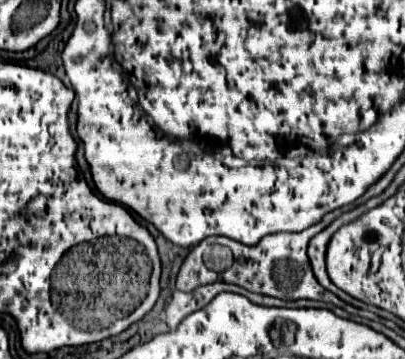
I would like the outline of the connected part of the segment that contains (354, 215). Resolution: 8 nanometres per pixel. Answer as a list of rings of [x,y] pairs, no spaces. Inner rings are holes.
[[[367,204],[357,206],[355,210],[351,210],[351,212],[343,214],[343,216],[339,216],[339,218],[337,218],[337,220],[335,220],[329,228],[325,228],[323,232],[319,232],[319,234],[317,234],[317,236],[309,242],[307,254],[309,254],[309,260],[311,260],[311,266],[313,266],[315,278],[319,280],[319,284],[321,284],[323,288],[331,290],[331,292],[333,292],[333,294],[337,294],[341,300],[345,300],[345,302],[349,302],[349,304],[353,304],[353,306],[357,306],[357,308],[371,310],[371,312],[379,314],[379,312],[381,312],[381,308],[369,306],[369,304],[365,304],[365,302],[361,302],[361,300],[357,300],[357,298],[349,296],[349,294],[347,294],[347,292],[343,292],[341,288],[337,288],[337,286],[331,282],[331,278],[327,276],[327,268],[325,268],[325,252],[327,252],[327,246],[329,246],[329,240],[333,238],[333,234],[335,234],[341,226],[345,226],[345,224],[349,224],[349,222],[357,220],[357,218],[359,218],[365,210],[369,210],[369,206],[367,206]]]

